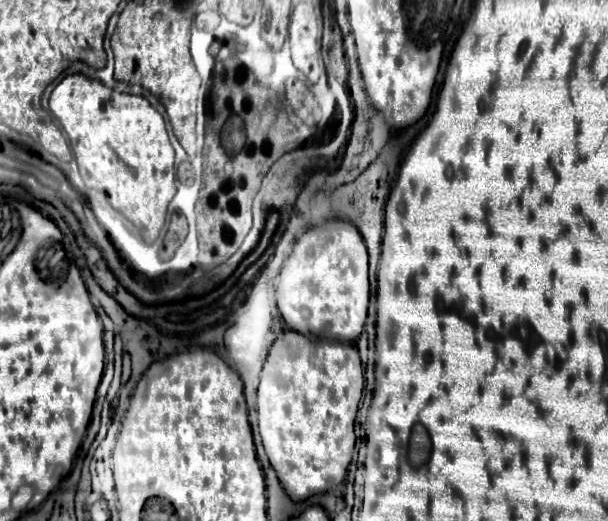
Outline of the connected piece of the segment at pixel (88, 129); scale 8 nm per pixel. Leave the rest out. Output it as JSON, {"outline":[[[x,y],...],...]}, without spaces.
{"outline":[[[80,73],[54,87],[50,111],[70,139],[86,187],[102,189],[112,207],[130,219],[148,243],[156,241],[166,221],[168,203],[176,193],[174,149],[162,115],[144,97],[112,91]]]}

